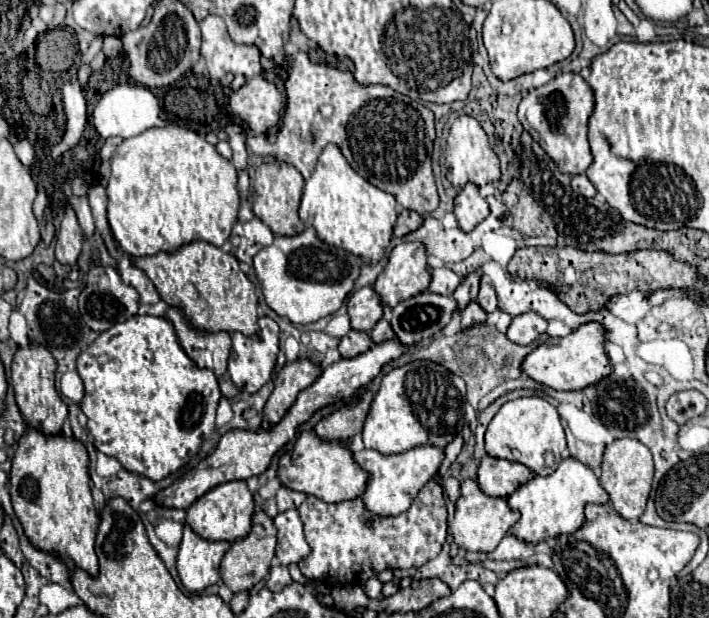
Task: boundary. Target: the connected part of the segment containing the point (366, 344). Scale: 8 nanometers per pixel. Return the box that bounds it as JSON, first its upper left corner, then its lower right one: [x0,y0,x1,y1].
[340,330,372,358]

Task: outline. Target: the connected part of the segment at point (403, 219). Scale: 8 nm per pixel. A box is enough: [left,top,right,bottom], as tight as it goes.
[396,212,422,236]

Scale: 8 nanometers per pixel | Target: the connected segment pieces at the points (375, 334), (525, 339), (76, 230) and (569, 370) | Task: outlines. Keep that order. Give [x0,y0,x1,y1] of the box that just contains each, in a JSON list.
[[370,318,394,344],[508,312,548,346],[56,204,82,264],[522,322,612,390]]

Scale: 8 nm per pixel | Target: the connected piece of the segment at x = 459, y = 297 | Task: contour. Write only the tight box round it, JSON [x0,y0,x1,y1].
[452,274,480,312]

